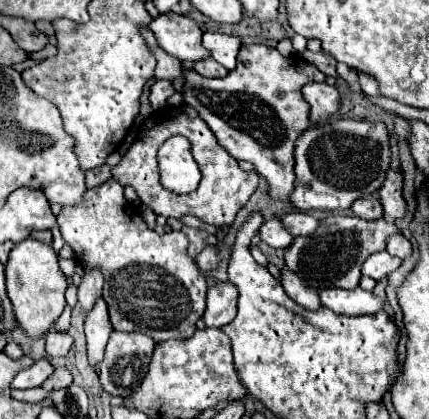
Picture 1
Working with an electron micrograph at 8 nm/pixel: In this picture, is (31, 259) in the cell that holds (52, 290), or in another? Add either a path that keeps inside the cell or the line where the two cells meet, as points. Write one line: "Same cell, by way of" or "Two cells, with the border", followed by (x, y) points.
Same cell, by way of (43, 275)

